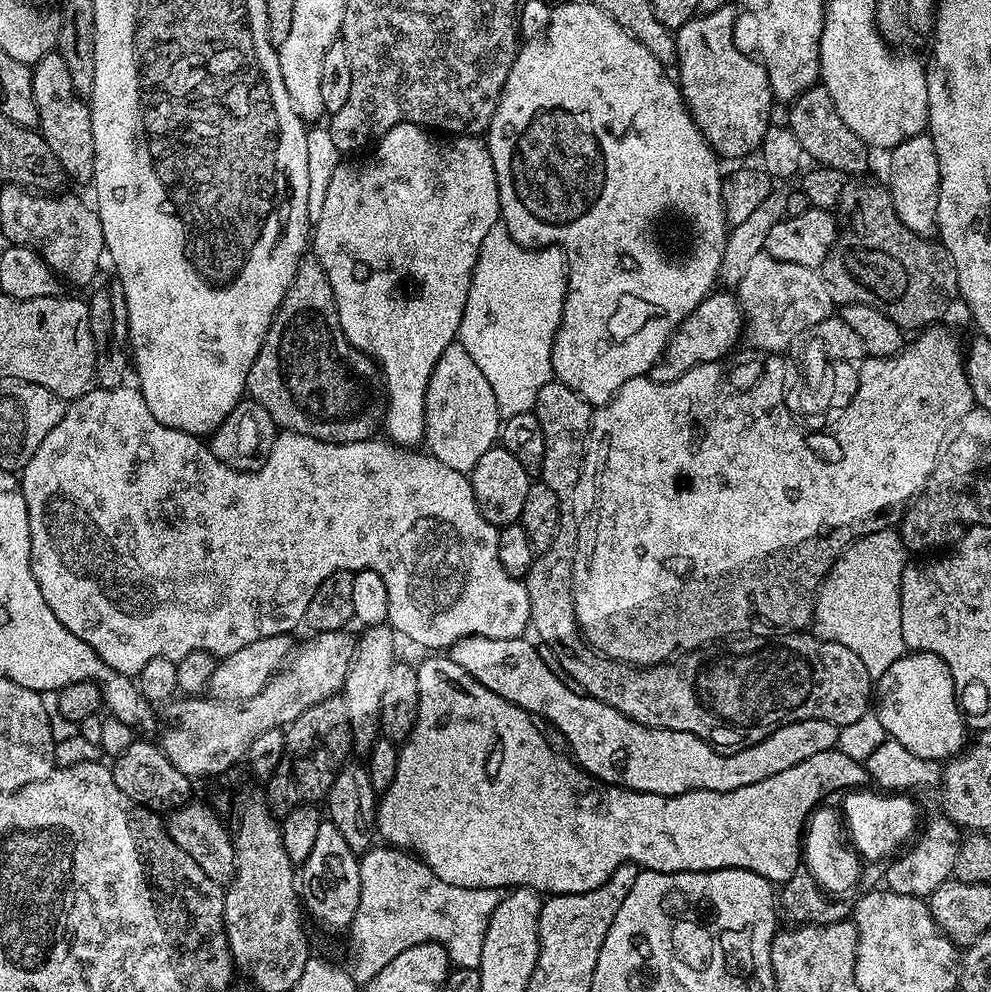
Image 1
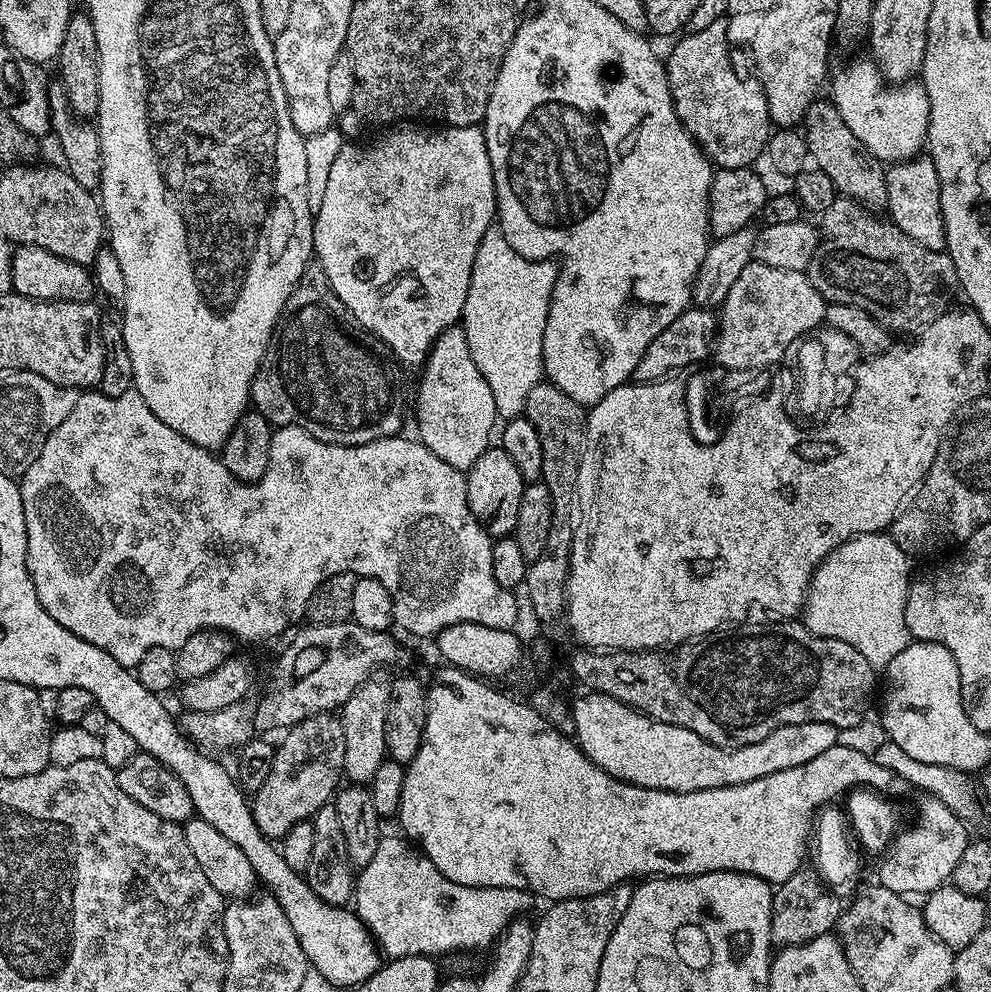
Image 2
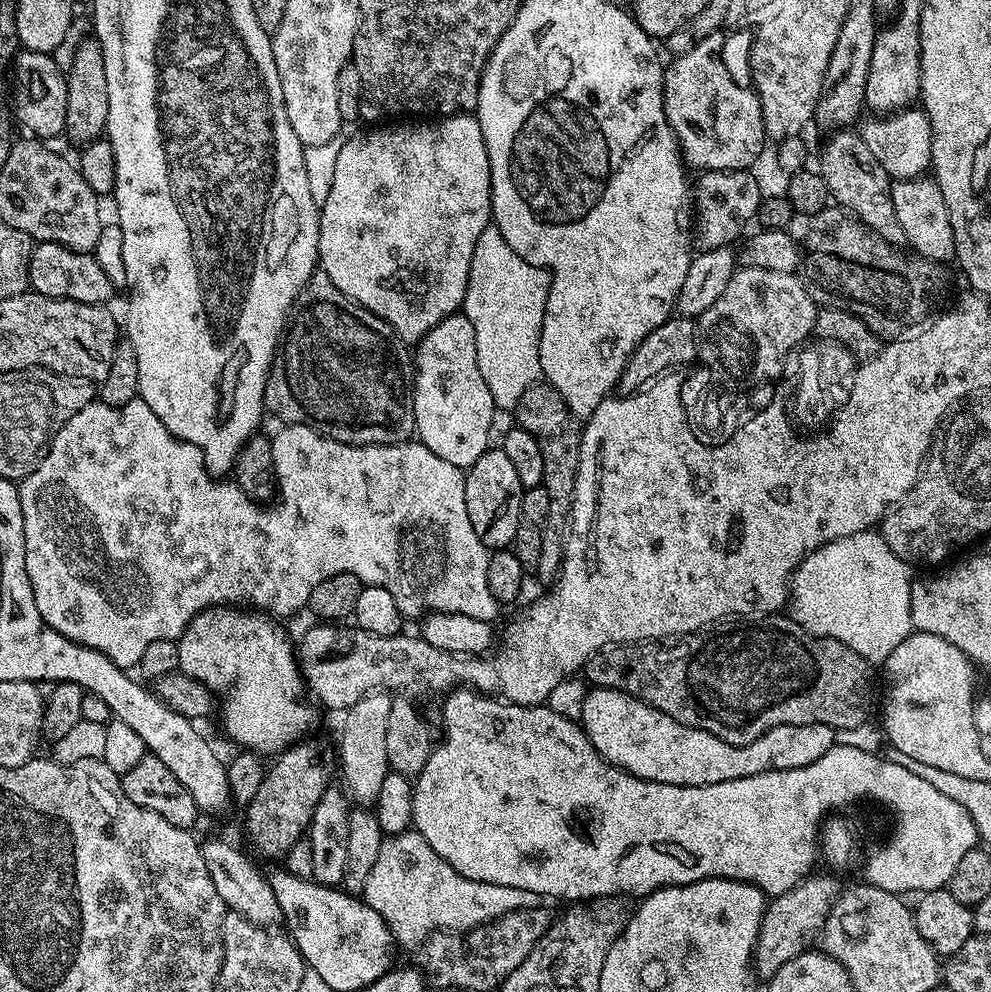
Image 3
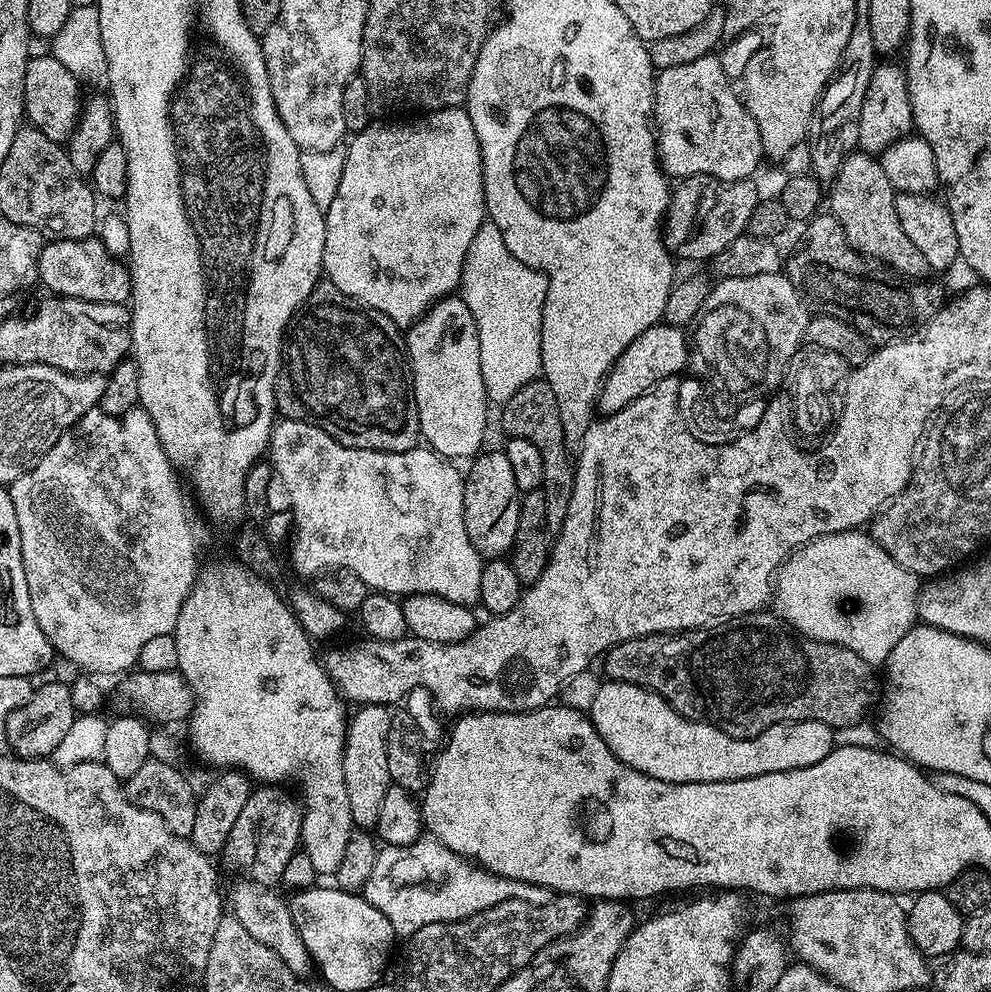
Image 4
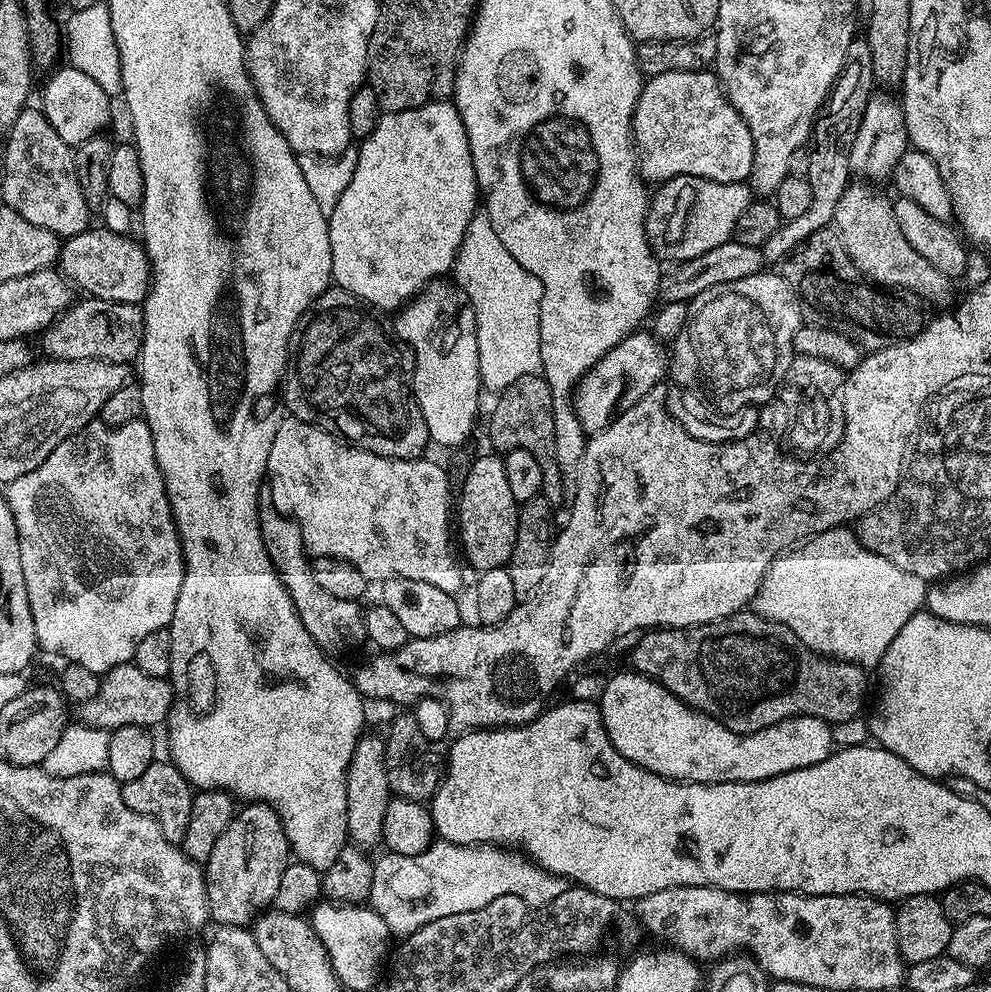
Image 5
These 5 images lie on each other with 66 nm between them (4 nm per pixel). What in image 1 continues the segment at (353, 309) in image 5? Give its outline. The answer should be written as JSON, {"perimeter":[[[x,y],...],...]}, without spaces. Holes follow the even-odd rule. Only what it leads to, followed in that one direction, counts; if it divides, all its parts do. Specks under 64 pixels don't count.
{"perimeter":[[[315,255],[301,256],[294,282],[282,298],[254,366],[250,366],[247,395],[261,404],[283,431],[349,444],[378,432],[381,409],[376,409],[371,390],[360,381],[360,375],[371,368],[373,361],[355,348],[342,330],[326,270]]]}

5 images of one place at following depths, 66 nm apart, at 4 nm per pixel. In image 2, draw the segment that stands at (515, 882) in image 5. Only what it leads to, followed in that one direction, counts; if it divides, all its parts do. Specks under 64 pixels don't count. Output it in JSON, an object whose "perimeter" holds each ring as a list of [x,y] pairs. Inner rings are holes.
{"perimeter":[[[381,835],[374,858],[359,869],[354,880],[354,911],[360,921],[372,931],[385,957],[397,960],[407,956],[439,957],[439,952],[456,952],[459,948],[484,948],[519,914],[534,903],[532,893],[522,888],[479,888],[450,882],[434,862],[403,835]]]}

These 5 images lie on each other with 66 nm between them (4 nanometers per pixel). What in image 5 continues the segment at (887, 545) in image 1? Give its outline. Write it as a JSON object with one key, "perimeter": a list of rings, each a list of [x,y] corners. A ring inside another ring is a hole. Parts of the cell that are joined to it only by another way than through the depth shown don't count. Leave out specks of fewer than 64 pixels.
{"perimeter":[[[845,526],[809,536],[799,546],[779,556],[762,578],[754,610],[759,616],[794,630],[800,641],[819,656],[849,660],[851,664],[872,670],[879,665],[882,654],[886,654],[886,646],[898,638],[898,630],[925,607],[928,589],[929,585],[918,578],[918,574],[906,574],[906,570],[894,566],[894,562],[886,562],[877,552],[866,550],[855,531]]]}

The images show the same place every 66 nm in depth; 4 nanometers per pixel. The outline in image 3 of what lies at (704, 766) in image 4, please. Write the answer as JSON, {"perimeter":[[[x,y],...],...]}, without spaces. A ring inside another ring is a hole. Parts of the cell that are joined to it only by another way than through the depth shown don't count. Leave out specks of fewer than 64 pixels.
{"perimeter":[[[592,688],[580,704],[579,723],[590,738],[594,750],[616,768],[650,782],[674,786],[706,786],[734,778],[774,770],[794,770],[810,766],[835,748],[837,729],[825,724],[774,726],[762,738],[749,744],[731,744],[706,734],[706,730],[687,728],[654,706],[625,692]]]}

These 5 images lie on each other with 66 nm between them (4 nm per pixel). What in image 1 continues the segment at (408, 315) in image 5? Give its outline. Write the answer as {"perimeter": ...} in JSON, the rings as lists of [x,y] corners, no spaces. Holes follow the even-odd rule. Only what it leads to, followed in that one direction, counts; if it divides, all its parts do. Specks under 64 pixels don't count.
{"perimeter":[[[458,342],[446,346],[426,386],[423,443],[427,451],[438,458],[438,462],[446,462],[450,470],[471,473],[478,458],[482,458],[486,450],[497,447],[501,423],[502,417],[494,402],[494,390],[490,390],[490,382],[486,382],[474,358],[470,358]]]}

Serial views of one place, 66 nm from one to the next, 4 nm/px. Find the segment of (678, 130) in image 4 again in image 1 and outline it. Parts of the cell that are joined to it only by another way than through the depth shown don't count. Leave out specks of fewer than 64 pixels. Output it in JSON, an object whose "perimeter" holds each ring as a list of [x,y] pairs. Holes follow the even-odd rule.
{"perimeter":[[[732,6],[700,12],[674,32],[680,97],[708,145],[725,161],[753,155],[773,119],[774,97],[766,70],[734,42],[737,15]]]}

